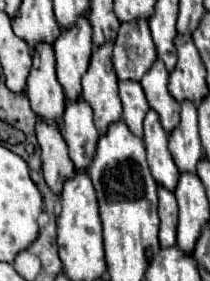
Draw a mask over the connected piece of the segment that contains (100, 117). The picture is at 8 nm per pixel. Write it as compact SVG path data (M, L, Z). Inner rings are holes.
M104 43L102 47L94 49L92 59L90 59L90 67L88 67L86 75L82 77L82 97L92 107L94 125L100 131L100 135L106 133L106 129L114 121L122 119L122 103L118 97L118 79L116 79L114 67L112 67L112 43Z

